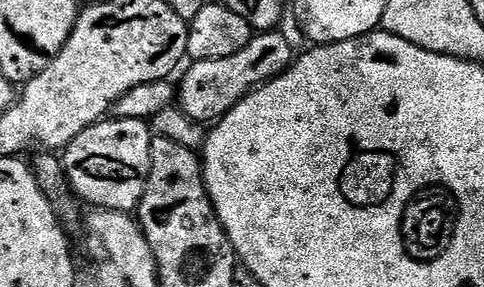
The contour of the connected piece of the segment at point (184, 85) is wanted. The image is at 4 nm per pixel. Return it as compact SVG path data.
M279 30L253 34L252 40L234 57L218 61L195 61L192 68L178 83L178 107L188 119L203 125L212 125L220 120L238 101L242 101L263 83L276 79L294 62L292 47Z

